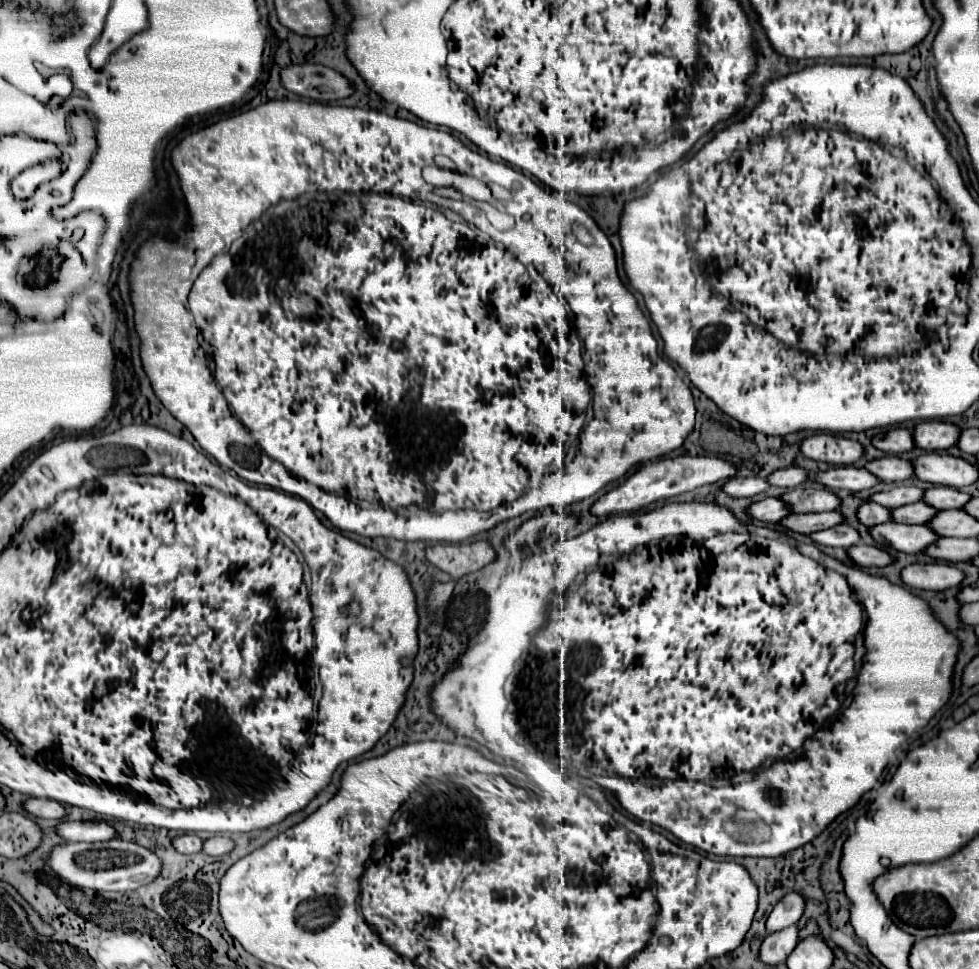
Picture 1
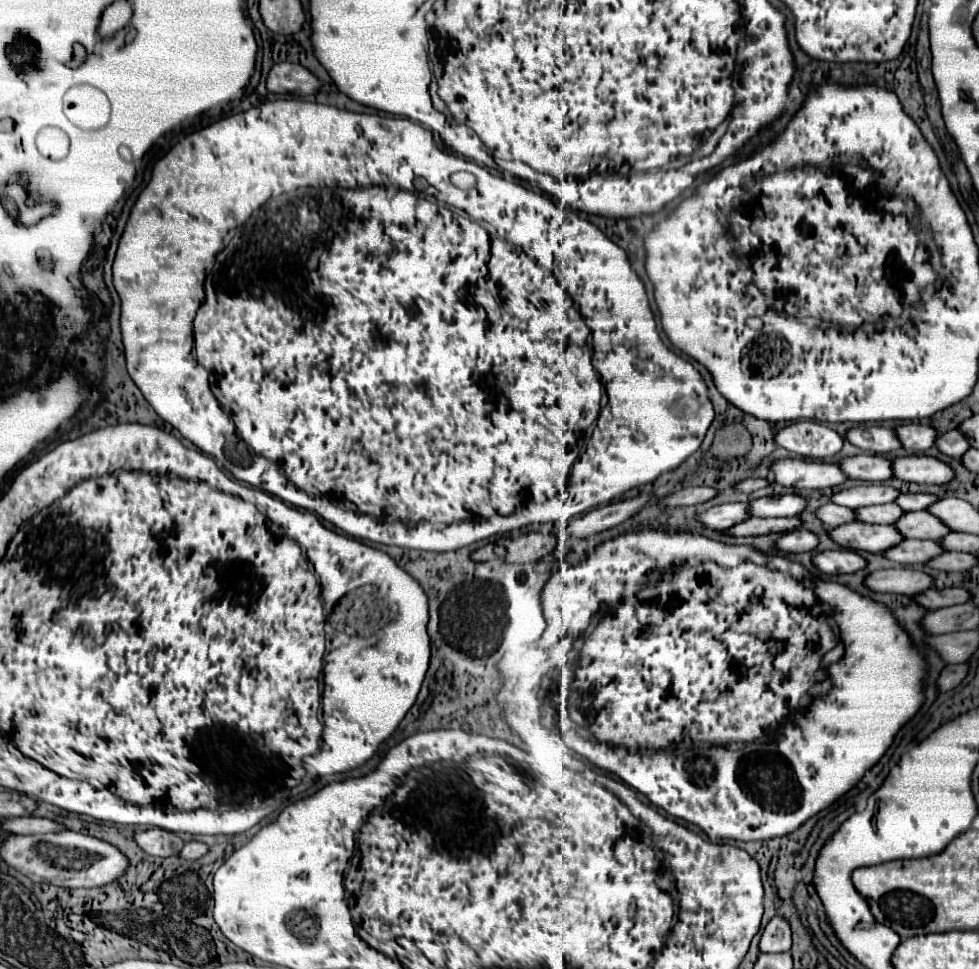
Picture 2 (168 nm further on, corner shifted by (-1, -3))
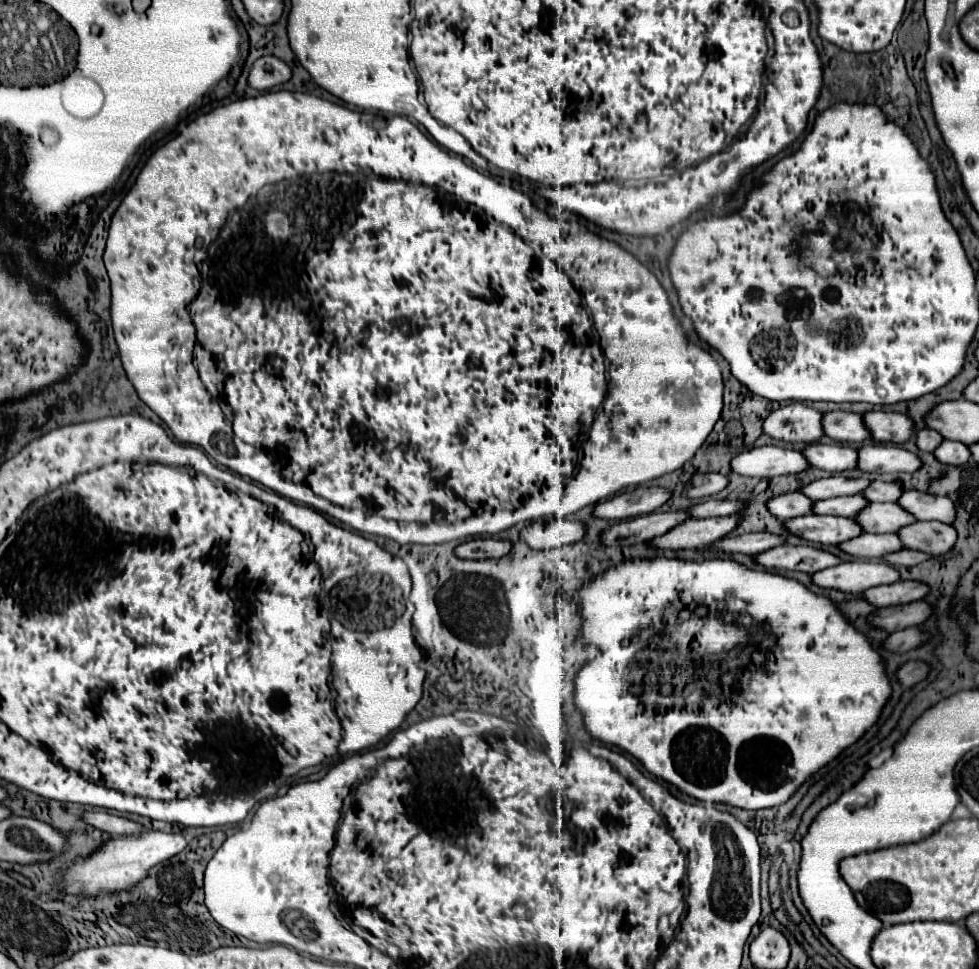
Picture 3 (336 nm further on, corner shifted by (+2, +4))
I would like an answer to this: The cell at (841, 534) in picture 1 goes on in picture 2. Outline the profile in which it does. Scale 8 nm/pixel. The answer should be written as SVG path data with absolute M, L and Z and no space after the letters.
M796 529L790 533L784 533L776 539L774 547L780 553L802 553L812 551L818 545L818 537L806 529Z

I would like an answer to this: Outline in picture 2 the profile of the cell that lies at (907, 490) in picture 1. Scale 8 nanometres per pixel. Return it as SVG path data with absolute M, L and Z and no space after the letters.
M858 485L850 487L844 491L838 491L830 497L830 503L842 505L842 507L868 507L868 505L882 505L882 503L892 503L898 497L898 489L890 485Z

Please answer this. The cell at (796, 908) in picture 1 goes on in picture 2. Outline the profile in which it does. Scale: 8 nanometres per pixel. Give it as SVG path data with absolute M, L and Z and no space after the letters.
M774 917L760 939L760 953L786 953L792 947L792 935L786 919Z

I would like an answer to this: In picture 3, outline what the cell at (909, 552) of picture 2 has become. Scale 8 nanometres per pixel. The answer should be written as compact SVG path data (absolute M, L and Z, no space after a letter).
M861 534L839 546L847 554L853 554L857 558L869 558L869 560L883 558L885 554L903 550L903 542L897 538L897 534Z

